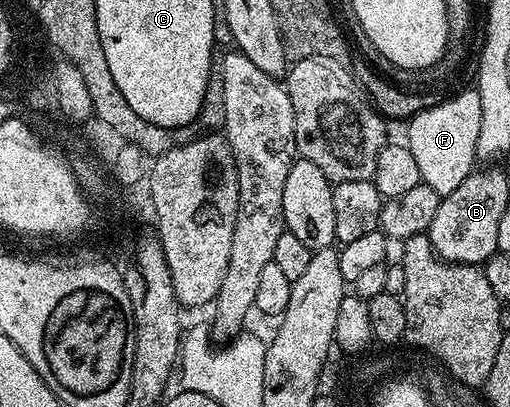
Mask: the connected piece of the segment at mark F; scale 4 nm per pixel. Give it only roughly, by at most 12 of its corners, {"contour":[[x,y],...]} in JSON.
{"contour":[[480,96],[409,119],[421,183],[443,195],[476,169]]}

